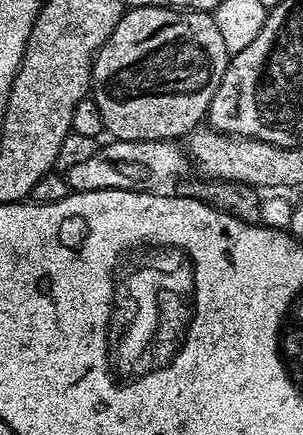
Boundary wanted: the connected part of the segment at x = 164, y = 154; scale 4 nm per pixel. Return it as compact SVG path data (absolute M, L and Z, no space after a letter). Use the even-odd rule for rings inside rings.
M110 140L81 164L64 171L71 191L83 194L97 190L149 190L161 191L179 181L187 173L188 159L185 149L177 141L120 142ZM187 166L187 170L186 170ZM167 185L167 186L166 186Z

